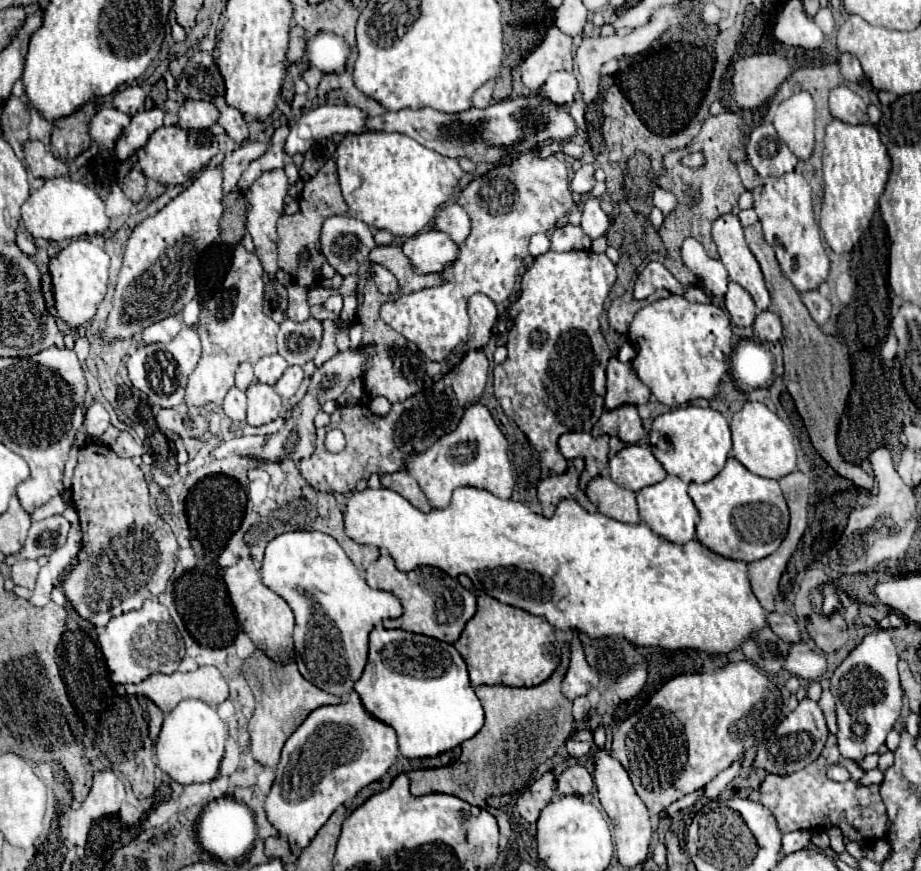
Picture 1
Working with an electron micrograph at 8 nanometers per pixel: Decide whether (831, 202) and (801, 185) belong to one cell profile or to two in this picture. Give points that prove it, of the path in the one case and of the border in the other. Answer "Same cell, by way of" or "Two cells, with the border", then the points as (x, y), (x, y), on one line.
Two cells, with the border (815, 147), (822, 147), (822, 142), (824, 142), (824, 151), (822, 156), (822, 172), (824, 173), (824, 193), (822, 198)

